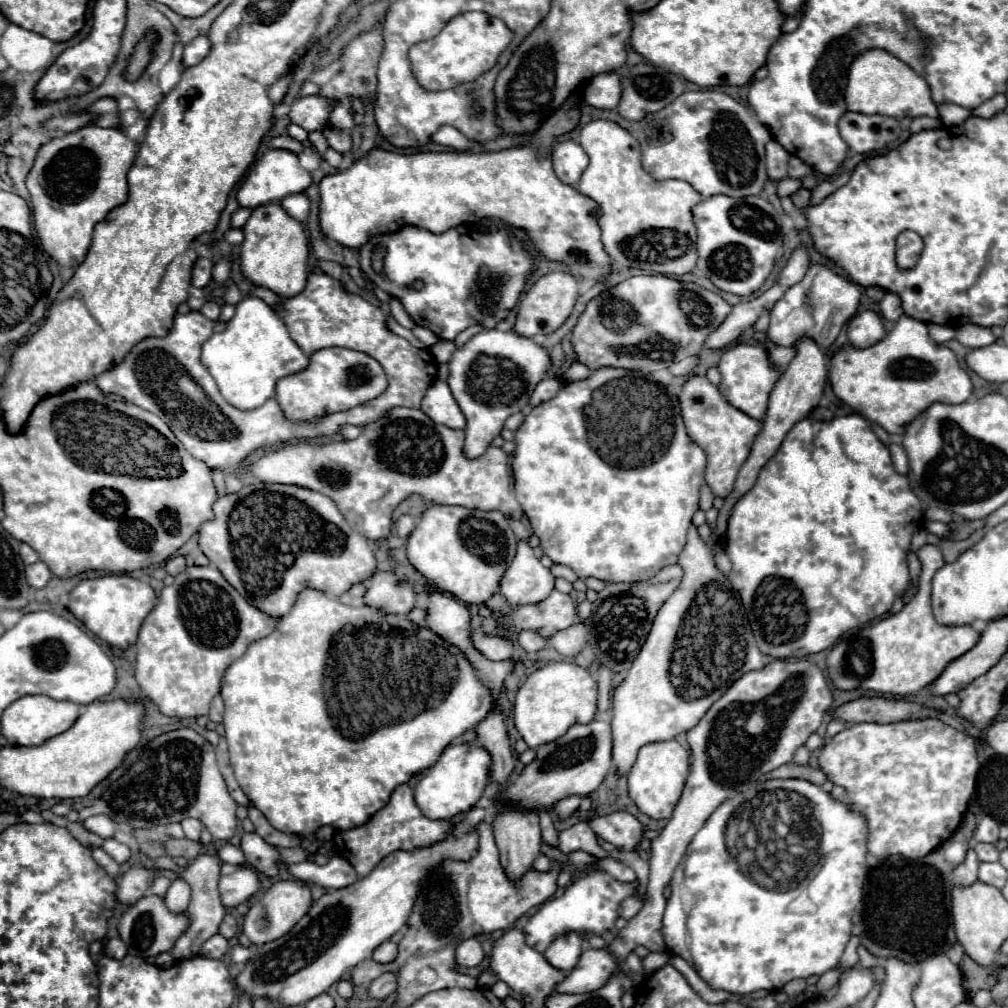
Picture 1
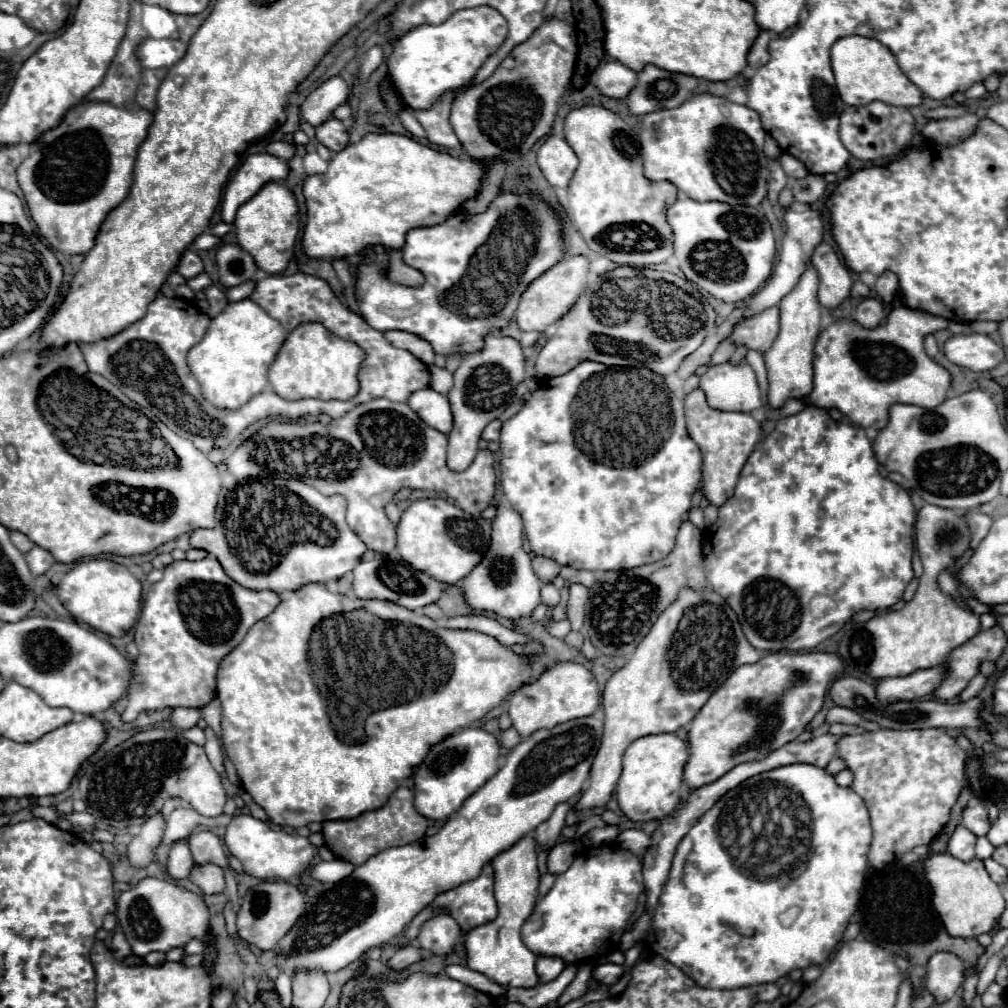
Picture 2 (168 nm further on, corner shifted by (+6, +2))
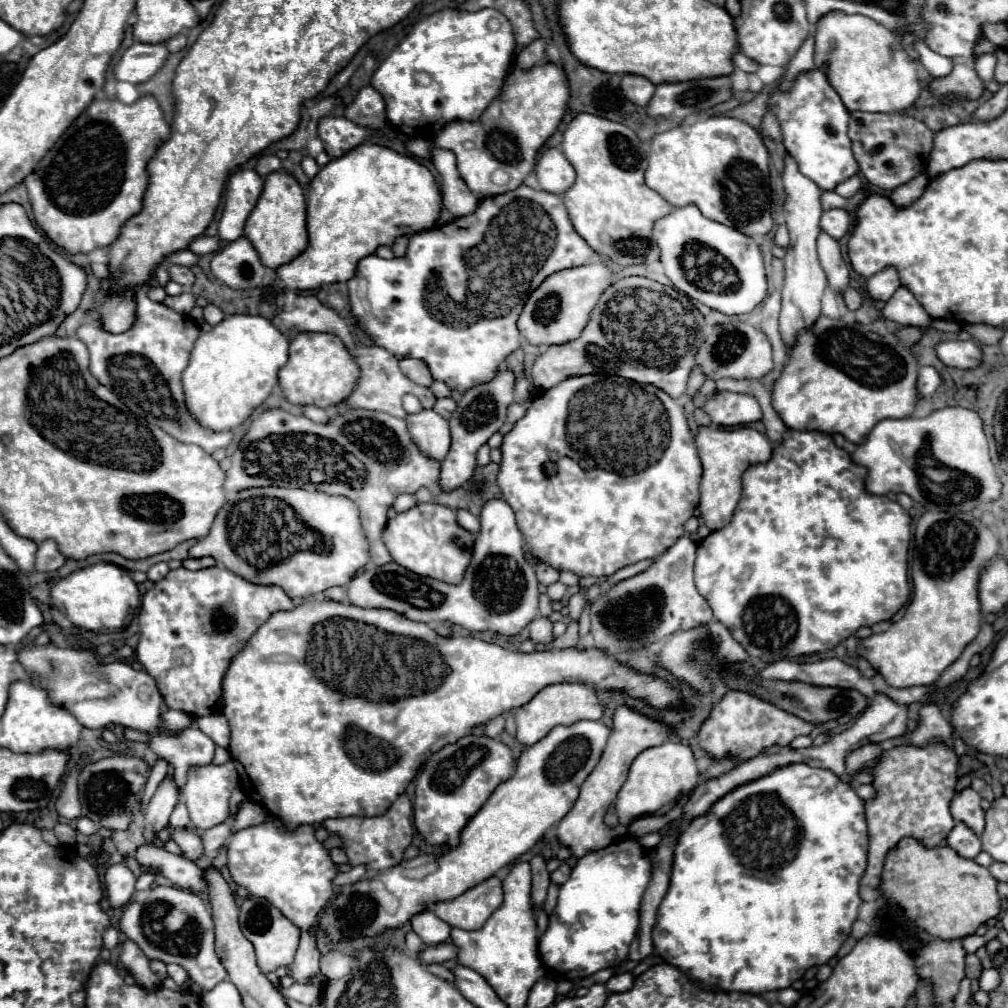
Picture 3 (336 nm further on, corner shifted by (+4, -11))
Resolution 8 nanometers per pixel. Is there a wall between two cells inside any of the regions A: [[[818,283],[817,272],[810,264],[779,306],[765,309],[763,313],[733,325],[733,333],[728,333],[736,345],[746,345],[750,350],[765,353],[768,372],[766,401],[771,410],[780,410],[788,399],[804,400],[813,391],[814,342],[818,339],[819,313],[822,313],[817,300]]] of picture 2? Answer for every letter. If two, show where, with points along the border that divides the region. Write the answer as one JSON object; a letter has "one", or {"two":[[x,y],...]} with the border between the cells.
{"A":{"two":[[778,306],[779,330],[772,345],[764,352]]}}

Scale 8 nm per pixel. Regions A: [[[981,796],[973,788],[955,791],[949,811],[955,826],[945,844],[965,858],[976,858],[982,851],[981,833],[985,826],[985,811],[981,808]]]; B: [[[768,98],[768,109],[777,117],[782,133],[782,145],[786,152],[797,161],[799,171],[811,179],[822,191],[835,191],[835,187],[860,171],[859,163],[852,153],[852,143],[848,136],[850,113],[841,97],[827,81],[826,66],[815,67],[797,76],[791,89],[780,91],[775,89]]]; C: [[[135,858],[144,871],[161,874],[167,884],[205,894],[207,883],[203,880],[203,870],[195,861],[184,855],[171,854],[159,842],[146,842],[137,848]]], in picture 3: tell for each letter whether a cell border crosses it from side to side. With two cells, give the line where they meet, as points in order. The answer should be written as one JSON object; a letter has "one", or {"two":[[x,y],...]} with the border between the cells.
{"A":{"two":[[956,822],[962,821],[966,823],[980,836]]},"B":"one","C":"one"}

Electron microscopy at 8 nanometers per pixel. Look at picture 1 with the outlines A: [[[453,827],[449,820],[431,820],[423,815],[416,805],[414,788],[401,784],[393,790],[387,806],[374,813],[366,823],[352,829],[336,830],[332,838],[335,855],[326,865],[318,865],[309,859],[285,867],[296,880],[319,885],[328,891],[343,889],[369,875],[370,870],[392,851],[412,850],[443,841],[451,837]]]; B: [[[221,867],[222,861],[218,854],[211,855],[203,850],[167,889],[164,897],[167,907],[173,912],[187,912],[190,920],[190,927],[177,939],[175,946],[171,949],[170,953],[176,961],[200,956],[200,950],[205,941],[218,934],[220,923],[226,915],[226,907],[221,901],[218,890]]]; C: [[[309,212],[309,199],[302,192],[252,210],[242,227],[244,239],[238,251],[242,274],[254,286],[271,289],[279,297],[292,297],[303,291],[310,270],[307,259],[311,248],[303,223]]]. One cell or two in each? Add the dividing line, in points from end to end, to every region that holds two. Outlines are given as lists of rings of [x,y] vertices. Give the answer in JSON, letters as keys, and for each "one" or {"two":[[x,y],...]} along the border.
{"A":{"two":[[335,854],[344,858],[360,877]]},"B":{"two":[[181,875],[190,886],[189,902],[186,911]]},"C":{"two":[[280,202],[292,216],[302,223]]}}

